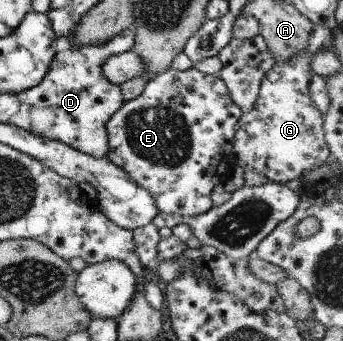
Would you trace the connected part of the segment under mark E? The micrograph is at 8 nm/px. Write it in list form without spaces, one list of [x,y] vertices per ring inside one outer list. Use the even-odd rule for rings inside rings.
[[[169,68],[150,79],[135,99],[125,102],[106,123],[107,159],[128,173],[142,189],[146,189],[161,213],[192,218],[212,209],[211,193],[218,184],[229,183],[236,159],[233,145],[236,123],[242,116],[228,95],[224,81],[217,75],[206,75],[198,69]]]

